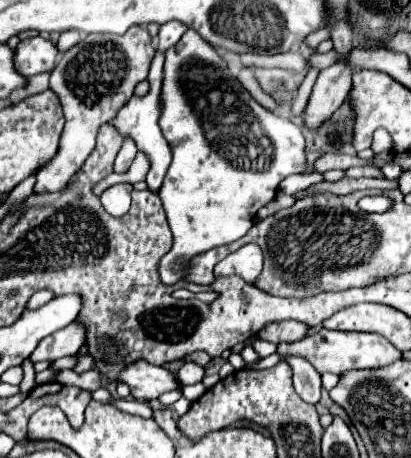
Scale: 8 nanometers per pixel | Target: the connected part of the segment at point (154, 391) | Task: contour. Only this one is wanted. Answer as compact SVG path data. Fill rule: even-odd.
M146 361L126 365L118 379L130 387L132 397L138 401L152 401L158 399L158 395L162 395L164 391L180 389L180 383L176 383L176 375L172 371L168 371L166 367L150 365Z

